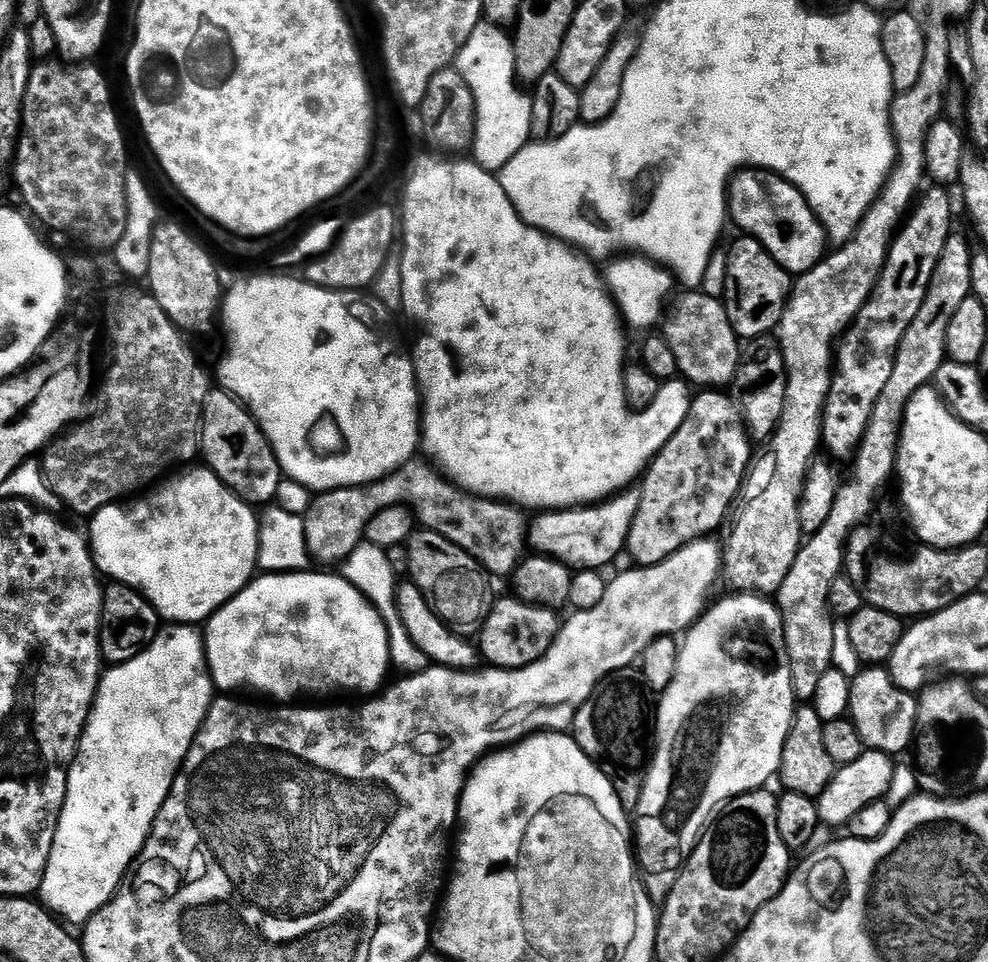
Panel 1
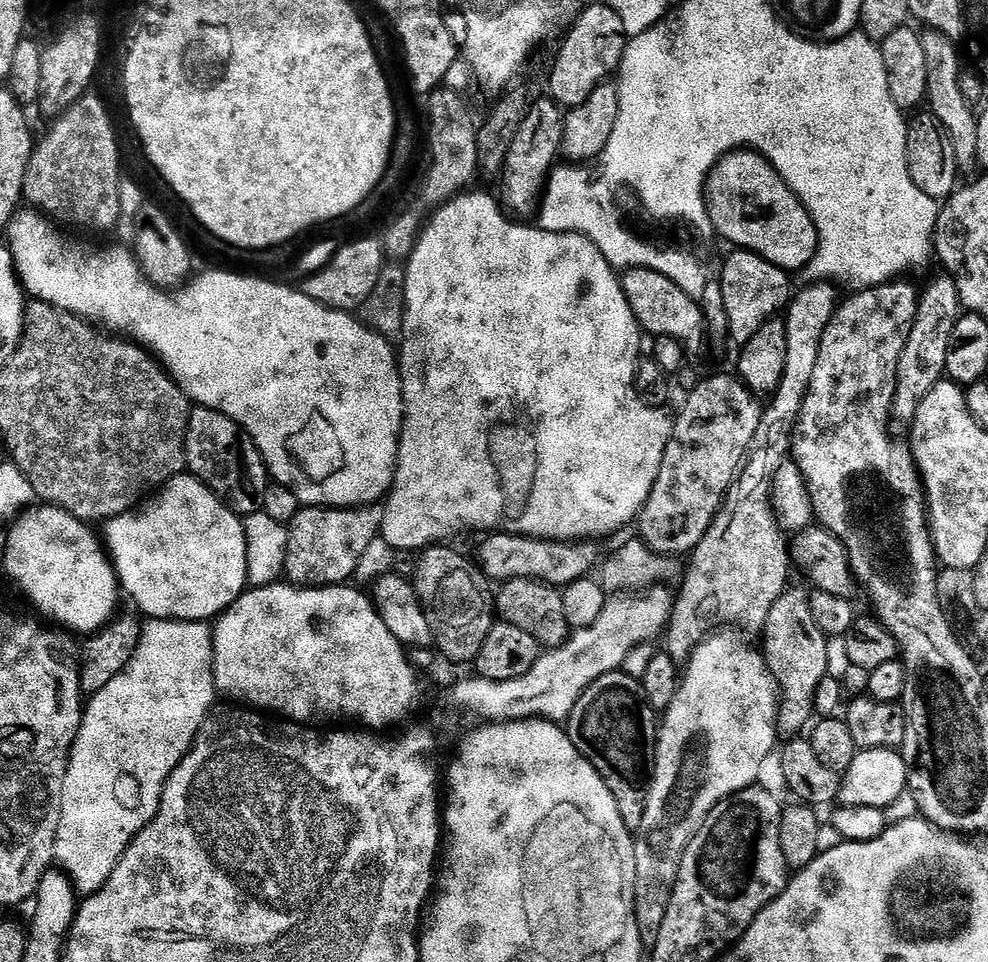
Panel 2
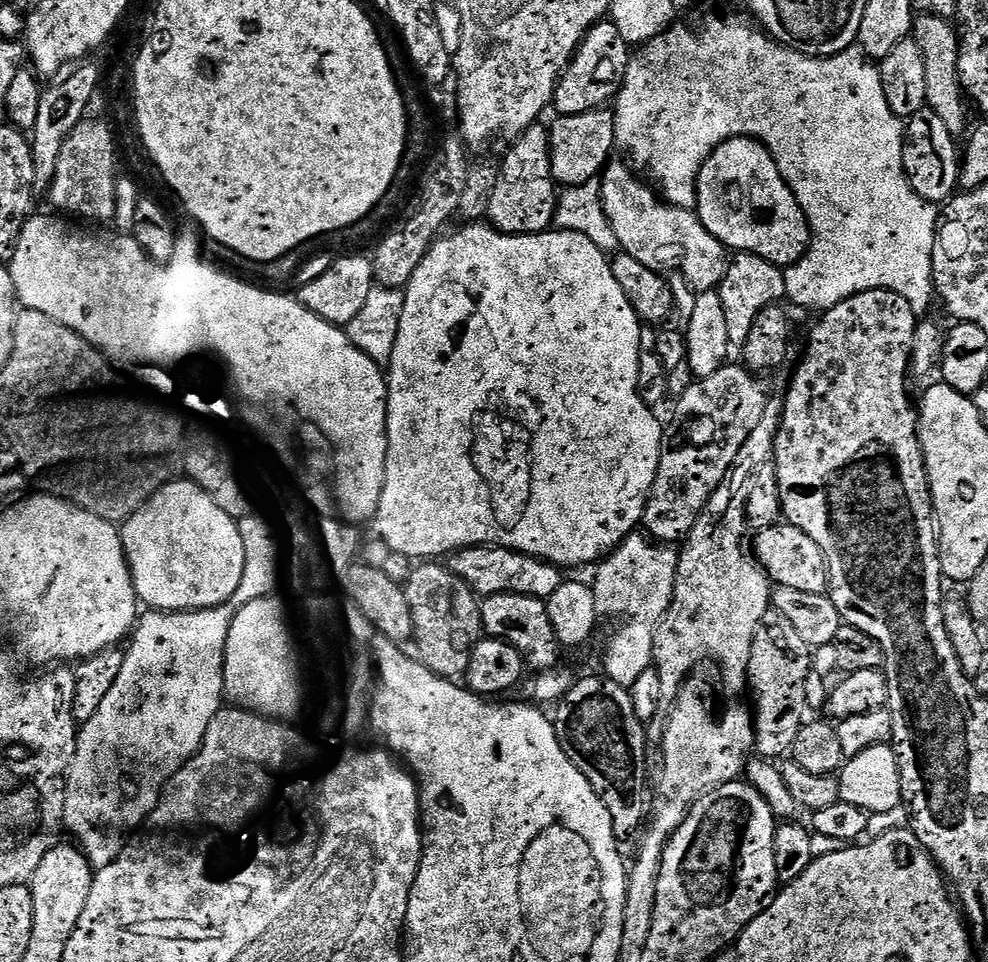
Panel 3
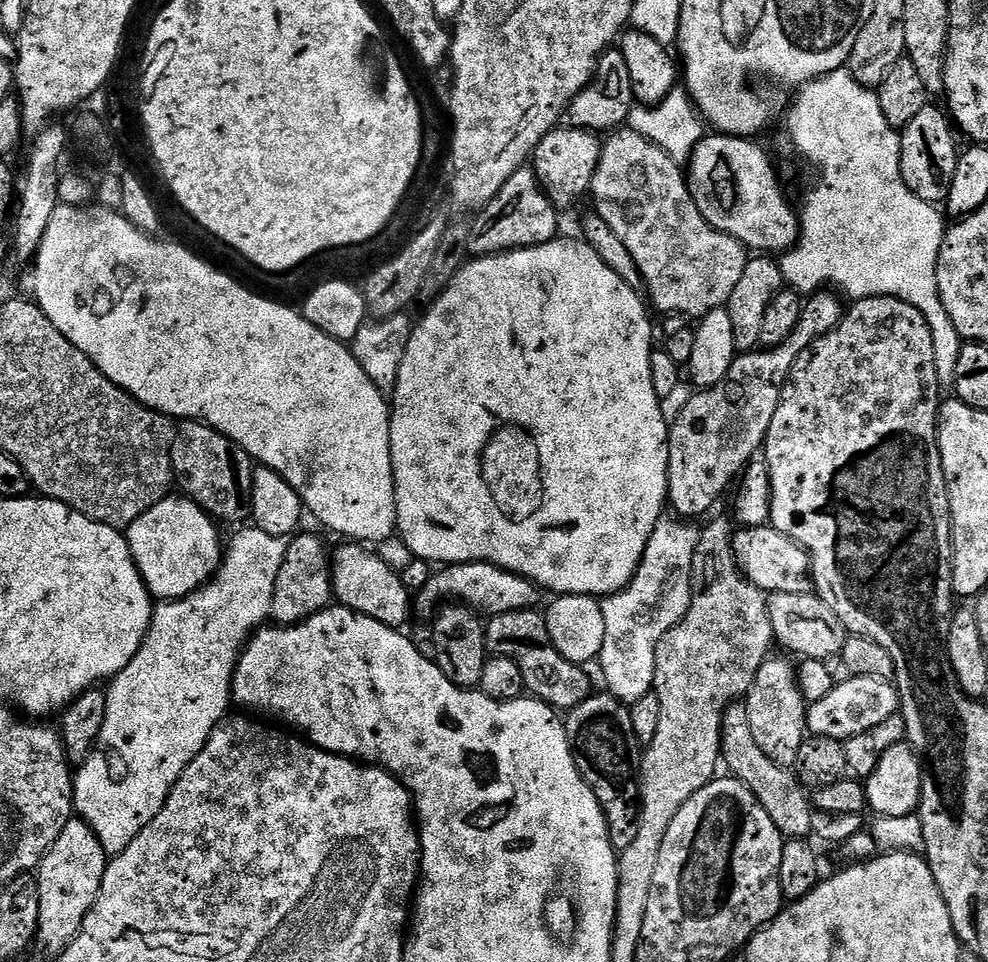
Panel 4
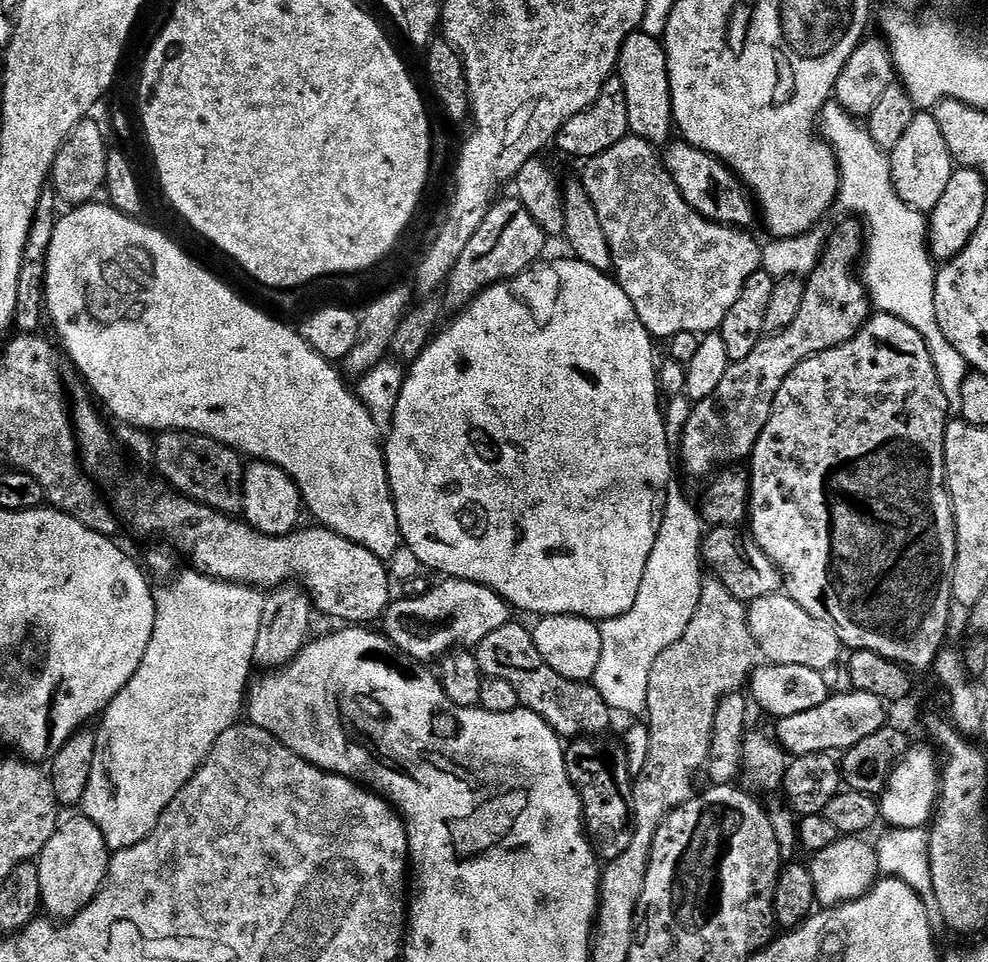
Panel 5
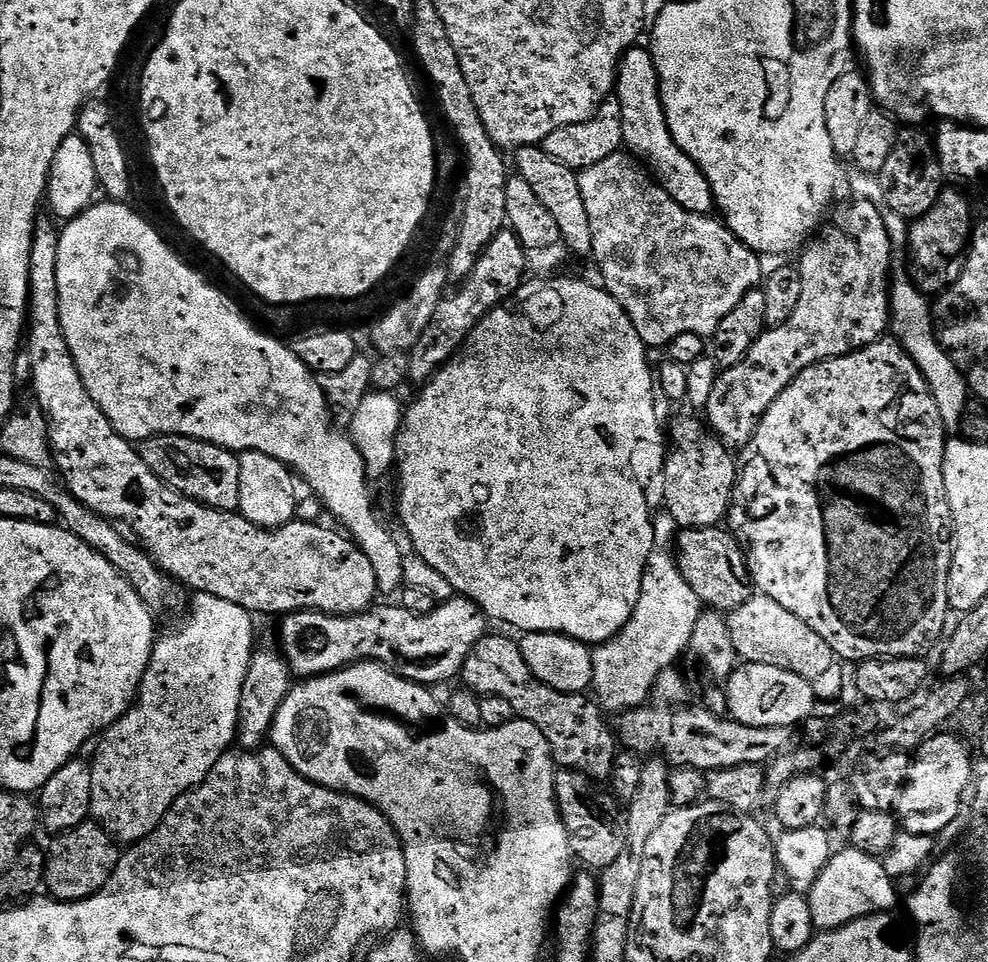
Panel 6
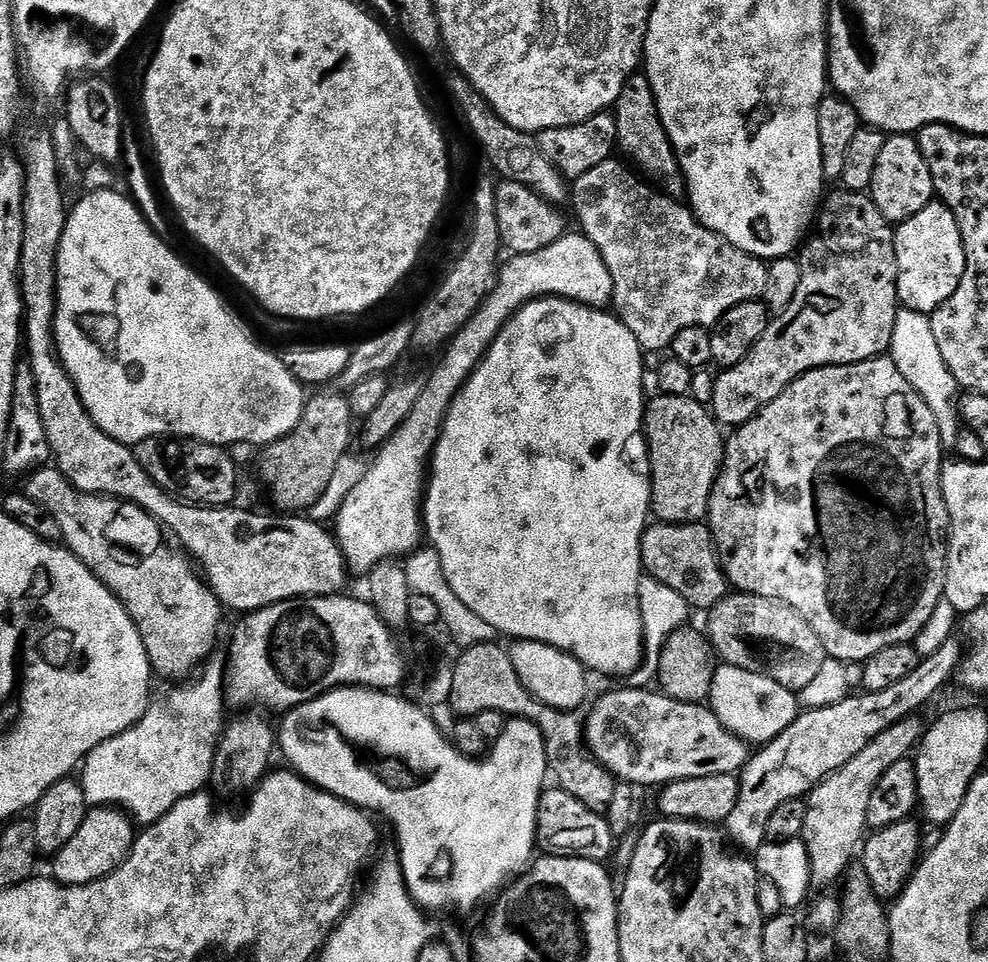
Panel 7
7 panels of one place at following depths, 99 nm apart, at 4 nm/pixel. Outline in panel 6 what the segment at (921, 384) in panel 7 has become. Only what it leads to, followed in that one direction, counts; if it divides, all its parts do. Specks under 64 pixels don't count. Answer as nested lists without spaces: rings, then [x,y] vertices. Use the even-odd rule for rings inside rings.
[[[900,280],[891,285],[892,314],[890,328],[895,339],[904,345],[905,352],[911,356],[918,370],[926,378],[930,390],[934,394],[934,402],[938,402],[938,410],[942,414],[945,429],[952,430],[966,420],[968,396],[970,397],[970,384],[959,364],[952,359],[947,348],[940,343],[934,327],[934,312],[930,307],[930,300],[923,296],[925,293],[919,287],[915,288],[908,280]]]

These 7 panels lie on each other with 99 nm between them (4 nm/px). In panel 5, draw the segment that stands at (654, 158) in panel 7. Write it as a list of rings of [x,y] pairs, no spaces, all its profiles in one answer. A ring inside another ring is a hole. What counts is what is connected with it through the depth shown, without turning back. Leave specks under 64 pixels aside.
[[[643,30],[630,33],[620,51],[618,80],[619,76],[619,87],[626,102],[629,133],[648,140],[651,144],[663,146],[668,140],[668,135],[674,132],[670,74],[663,43]],[[676,138],[668,149],[663,149],[662,159],[682,198],[698,215],[716,224],[727,224],[741,230],[751,229],[754,200],[746,191],[740,177],[731,168],[715,156],[698,150],[693,144],[687,144],[682,138]]]

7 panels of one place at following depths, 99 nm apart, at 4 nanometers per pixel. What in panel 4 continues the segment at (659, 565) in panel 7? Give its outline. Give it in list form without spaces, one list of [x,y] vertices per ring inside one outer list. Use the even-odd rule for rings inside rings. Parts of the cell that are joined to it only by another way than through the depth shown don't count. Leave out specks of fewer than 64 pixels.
[[[740,528],[733,535],[732,550],[740,572],[765,594],[806,594],[812,592],[812,562],[808,551],[779,532],[777,528]]]

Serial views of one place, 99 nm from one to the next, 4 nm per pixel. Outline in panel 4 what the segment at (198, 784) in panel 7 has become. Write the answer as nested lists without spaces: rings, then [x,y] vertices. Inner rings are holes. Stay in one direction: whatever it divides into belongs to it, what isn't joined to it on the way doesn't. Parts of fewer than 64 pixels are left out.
[[[244,526],[237,532],[240,533],[233,538],[229,548],[227,545],[226,555],[223,557],[220,568],[208,583],[203,584],[198,591],[191,592],[189,596],[184,596],[181,600],[165,600],[153,607],[152,621],[148,627],[148,633],[144,635],[144,641],[138,654],[134,654],[134,658],[130,658],[126,667],[117,676],[113,676],[107,685],[106,722],[102,722],[100,737],[96,739],[96,746],[92,753],[85,758],[83,764],[79,765],[78,771],[75,773],[74,804],[79,809],[79,819],[85,820],[91,828],[99,829],[101,827],[100,808],[104,808],[106,815],[112,816],[113,826],[120,828],[120,836],[107,836],[103,830],[97,831],[98,842],[102,842],[104,851],[108,853],[109,857],[119,856],[121,848],[130,846],[130,842],[134,842],[134,838],[138,838],[138,834],[142,834],[142,830],[146,830],[146,826],[150,826],[150,822],[154,822],[154,818],[158,818],[170,790],[182,778],[186,766],[190,766],[190,762],[194,762],[194,758],[198,758],[198,754],[206,746],[210,734],[219,726],[221,720],[229,715],[228,704],[233,703],[232,675],[236,673],[236,664],[240,661],[240,653],[244,651],[248,641],[251,640],[253,632],[257,631],[270,617],[270,602],[274,598],[274,582],[278,582],[278,570],[282,570],[282,558],[286,558],[288,540],[285,537],[266,534],[265,530],[255,526]]]

